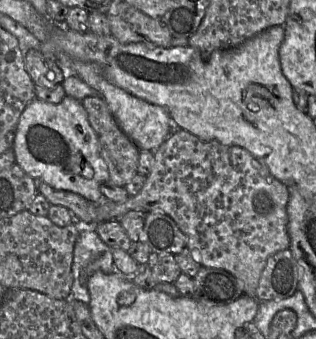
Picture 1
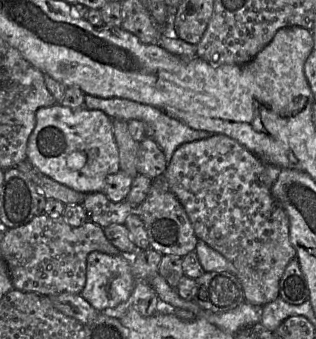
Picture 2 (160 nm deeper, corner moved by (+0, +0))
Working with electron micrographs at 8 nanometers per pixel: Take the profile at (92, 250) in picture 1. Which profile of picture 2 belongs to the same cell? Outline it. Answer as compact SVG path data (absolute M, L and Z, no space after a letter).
M91 252L86 263L86 284L80 295L99 313L127 302L136 281L129 256Z

